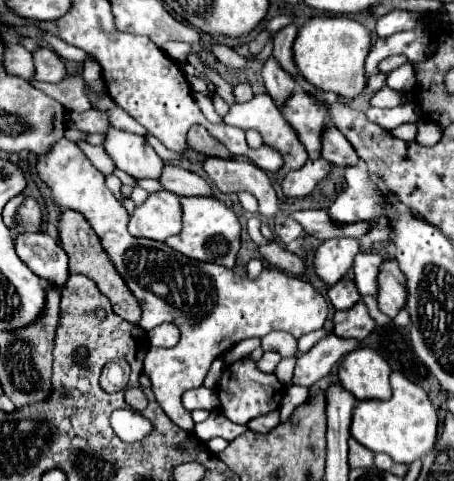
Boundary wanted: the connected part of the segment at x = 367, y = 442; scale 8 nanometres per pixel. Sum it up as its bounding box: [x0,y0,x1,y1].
[351,373,437,465]

